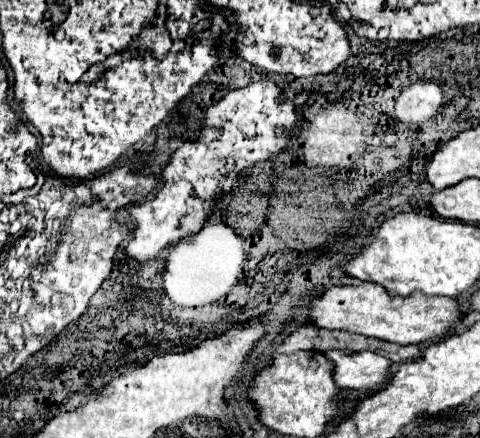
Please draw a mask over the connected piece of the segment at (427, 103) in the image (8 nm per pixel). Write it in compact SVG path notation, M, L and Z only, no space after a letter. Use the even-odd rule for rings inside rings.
M417 82L401 88L395 104L395 114L402 121L421 125L424 120L433 118L441 106L443 94L439 84Z

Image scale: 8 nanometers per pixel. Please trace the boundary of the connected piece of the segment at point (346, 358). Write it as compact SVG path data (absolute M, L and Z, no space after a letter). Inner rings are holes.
M327 350L327 360L333 362L333 380L343 390L379 390L387 384L391 362L373 352L343 352Z

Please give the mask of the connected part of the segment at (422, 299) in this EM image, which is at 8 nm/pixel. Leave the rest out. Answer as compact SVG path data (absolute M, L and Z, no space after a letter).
M357 284L357 286L333 286L307 304L309 320L317 328L325 330L347 330L369 338L379 338L397 344L421 344L425 340L439 340L445 332L459 322L459 308L453 298L445 296L423 296L413 292L407 298L387 296L379 284Z

